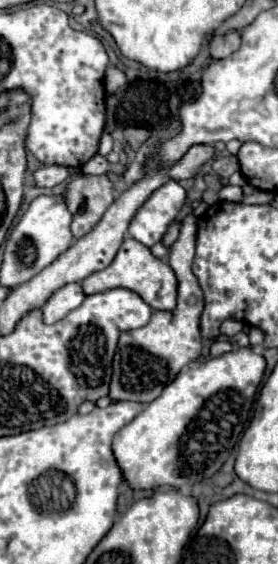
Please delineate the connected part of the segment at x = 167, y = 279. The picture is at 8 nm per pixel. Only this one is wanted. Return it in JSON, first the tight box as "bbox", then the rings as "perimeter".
{"bbox":[83,239,177,311],"perimeter":[[[125,239],[121,249],[117,251],[113,263],[109,267],[105,267],[103,271],[91,273],[85,281],[83,281],[83,291],[87,295],[91,293],[101,293],[107,289],[115,289],[115,287],[127,287],[135,293],[141,295],[141,299],[151,305],[153,309],[161,309],[161,311],[173,311],[177,305],[177,277],[173,273],[173,269],[157,259],[145,245],[141,245],[135,239]]]}

